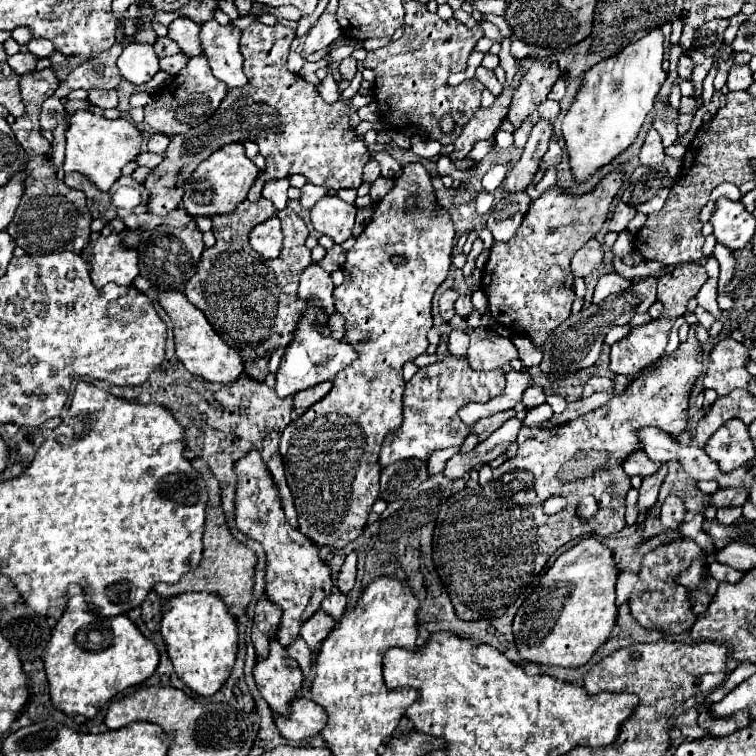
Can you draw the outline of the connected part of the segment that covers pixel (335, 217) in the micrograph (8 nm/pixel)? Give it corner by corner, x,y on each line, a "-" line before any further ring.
323,197
311,209
311,223
315,231
331,237
341,245
351,237
355,211
355,205
349,205
339,197

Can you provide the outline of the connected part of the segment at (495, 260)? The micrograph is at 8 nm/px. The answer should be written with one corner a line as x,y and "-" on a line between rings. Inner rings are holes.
621,171
609,173
593,193
583,197
573,197
559,189
545,191
531,203
517,235
506,242
494,242
483,271
483,291
489,299
489,313
499,325
529,337
541,347
547,335
571,315
575,293
569,263
603,227
609,205
621,189
621,177

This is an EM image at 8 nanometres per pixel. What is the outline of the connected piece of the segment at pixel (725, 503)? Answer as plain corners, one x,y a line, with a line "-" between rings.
719,489
711,503
715,507
733,507
733,505
743,505
747,501
749,493
745,493
745,489

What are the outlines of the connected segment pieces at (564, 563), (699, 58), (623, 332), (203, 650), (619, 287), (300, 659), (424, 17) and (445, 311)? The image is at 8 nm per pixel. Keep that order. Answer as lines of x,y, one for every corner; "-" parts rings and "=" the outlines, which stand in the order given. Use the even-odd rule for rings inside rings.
597,537
583,539
559,555
515,615
513,635
519,655
537,665
585,665
605,645
615,627
617,575
619,569
613,561
613,551
=
693,53
691,59
695,61
695,71
693,71
693,87
695,87
695,101
697,102
697,109
703,105
703,99
701,99
701,89
703,89
703,79
707,77
711,65
713,65
713,57
705,57
701,53
=
621,325
621,327
613,327
609,333
607,333
607,337
605,337
605,343
607,345
613,345
613,343
617,343
617,341
621,341
623,337
627,337
631,333
631,327
629,325
=
181,593
163,605
161,635
167,645
169,659
179,679
197,695
211,697
227,681
239,647
237,619
229,615
219,595
213,593
=
607,273
599,279
597,287
595,287
595,295
593,295
593,303
603,303
605,297
613,295
613,293
619,293
619,291
625,291
633,285
631,279
627,277
621,277
617,273
=
299,637
297,641
293,641
291,643
291,647
287,649
287,653
289,653
289,657
293,657
297,663
299,663
299,667
307,673
309,671
309,667
311,667
311,649
305,645
305,641
=
405,1
405,29
397,41
391,41
383,49
369,51
363,67
375,71
375,101
379,105
381,117
391,127
427,127
431,139
451,145
465,123
481,107
481,91
485,89
477,79
467,79
457,87
447,83
447,77
457,71
467,69
467,59
475,49
477,41
483,37
483,29
477,23
475,29
467,29
457,19
443,21
437,13
431,13
421,1
-
443,115
451,115
457,123
451,135
445,135
439,127
=
447,289
447,291
441,295
441,299
439,299
439,309
441,309
441,317
443,317
445,321
449,321
449,319
455,315
453,305
455,305
457,297
459,297
459,293
457,293
455,289

